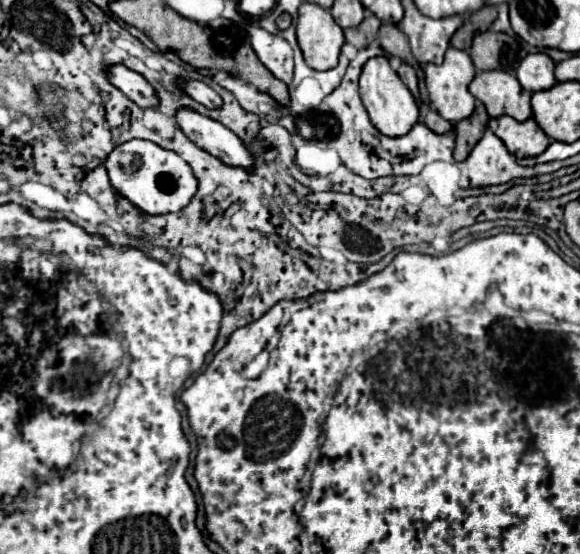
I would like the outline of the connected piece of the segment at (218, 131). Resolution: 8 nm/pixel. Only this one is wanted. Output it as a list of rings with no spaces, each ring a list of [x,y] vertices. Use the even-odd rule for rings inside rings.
[[[180,109],[176,113],[176,123],[192,143],[220,159],[224,165],[242,167],[246,171],[254,169],[254,155],[246,149],[242,139],[222,123],[192,109]]]

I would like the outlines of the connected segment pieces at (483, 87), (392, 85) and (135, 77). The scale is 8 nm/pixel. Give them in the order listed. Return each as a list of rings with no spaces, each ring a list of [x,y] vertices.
[[[480,71],[470,83],[470,93],[480,99],[490,117],[510,115],[516,121],[532,117],[530,97],[532,93],[524,91],[518,79],[508,71]]]
[[[372,57],[366,61],[360,75],[360,95],[372,125],[388,137],[406,135],[418,121],[418,105],[408,87],[404,87],[404,81],[396,75],[396,71],[392,71],[386,57]]]
[[[116,65],[110,67],[110,81],[128,97],[132,99],[138,107],[142,109],[150,109],[160,105],[160,99],[154,91],[154,87],[140,75],[134,73],[130,69],[126,69],[124,65]]]

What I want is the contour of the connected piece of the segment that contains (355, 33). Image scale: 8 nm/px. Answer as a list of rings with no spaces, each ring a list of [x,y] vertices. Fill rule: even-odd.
[[[368,13],[368,15],[364,17],[364,21],[362,21],[358,27],[344,31],[346,41],[348,41],[350,45],[354,45],[356,49],[364,49],[364,47],[368,47],[368,45],[376,39],[376,33],[378,33],[380,23],[382,23],[382,21],[380,21],[376,15]]]

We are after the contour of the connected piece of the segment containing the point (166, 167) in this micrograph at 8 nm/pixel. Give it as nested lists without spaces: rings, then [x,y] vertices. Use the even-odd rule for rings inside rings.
[[[130,139],[114,147],[106,157],[104,167],[112,189],[146,215],[178,213],[190,203],[192,195],[196,193],[196,177],[192,175],[188,163],[184,163],[176,153],[162,149],[152,141]]]

